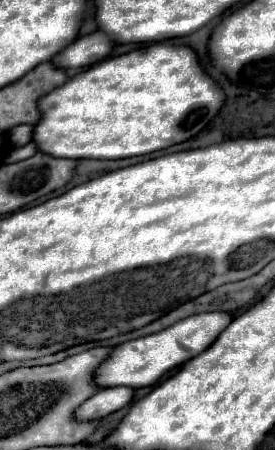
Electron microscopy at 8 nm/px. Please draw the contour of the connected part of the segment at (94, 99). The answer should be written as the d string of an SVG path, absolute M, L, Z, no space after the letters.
M155 43L133 49L127 55L103 59L43 95L39 99L41 119L33 127L33 143L41 153L61 159L125 159L149 155L195 137L219 113L223 103L223 91L201 69L193 49Z

